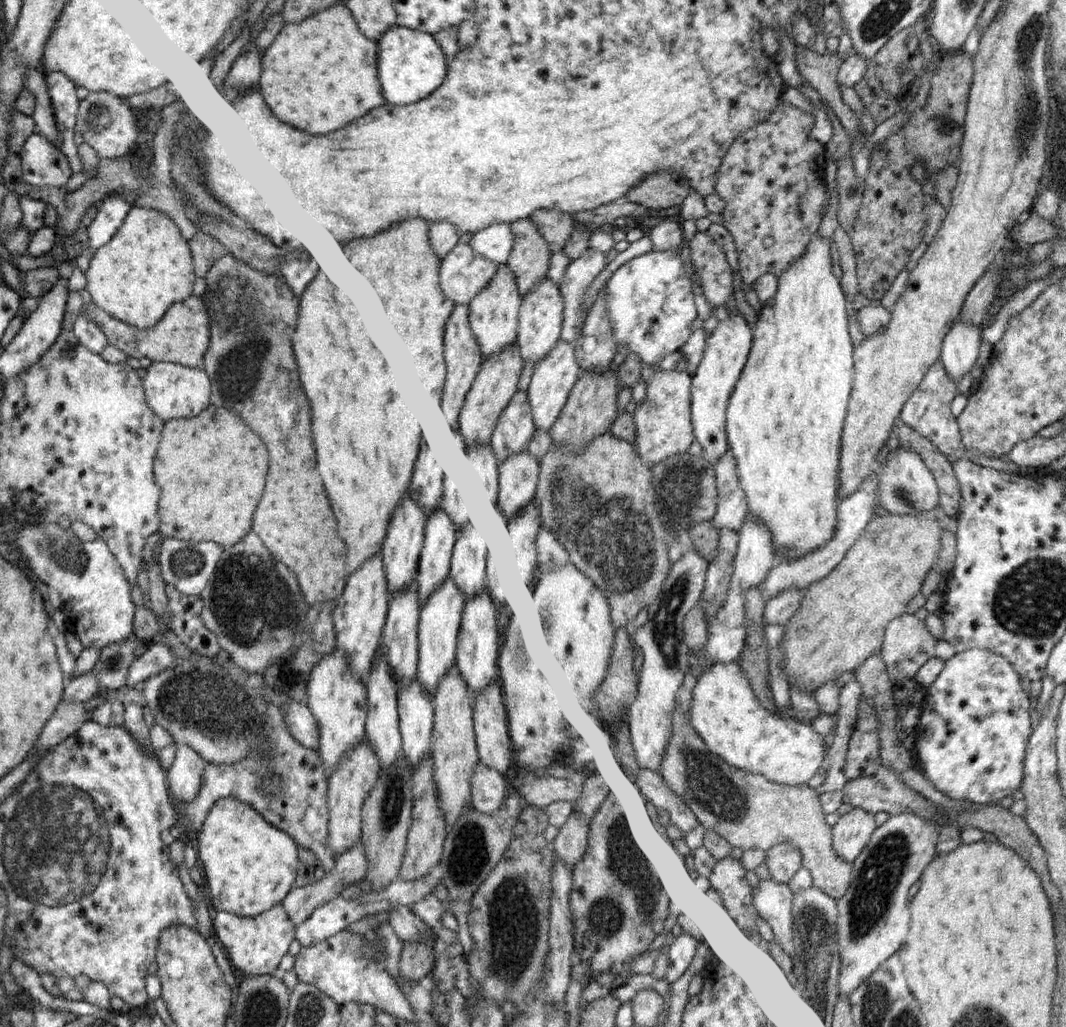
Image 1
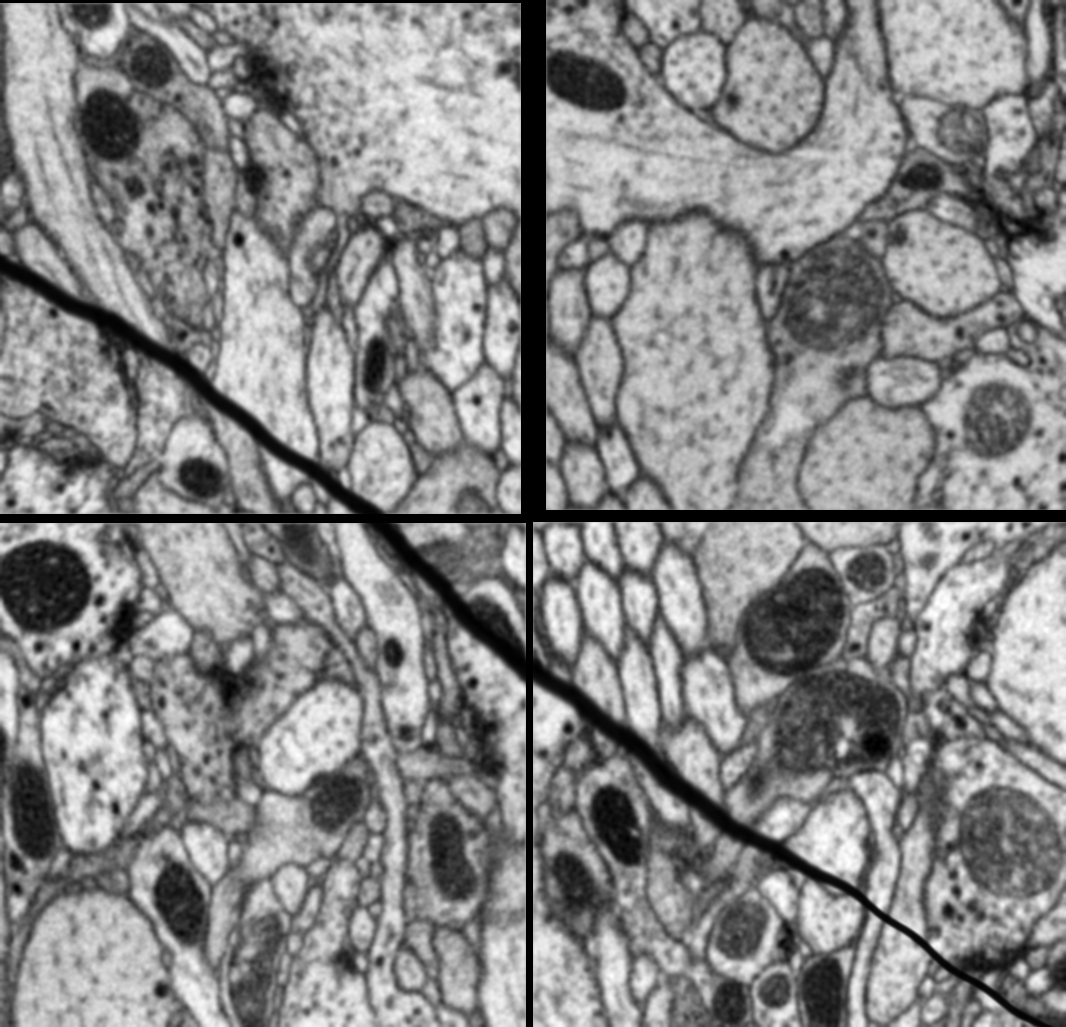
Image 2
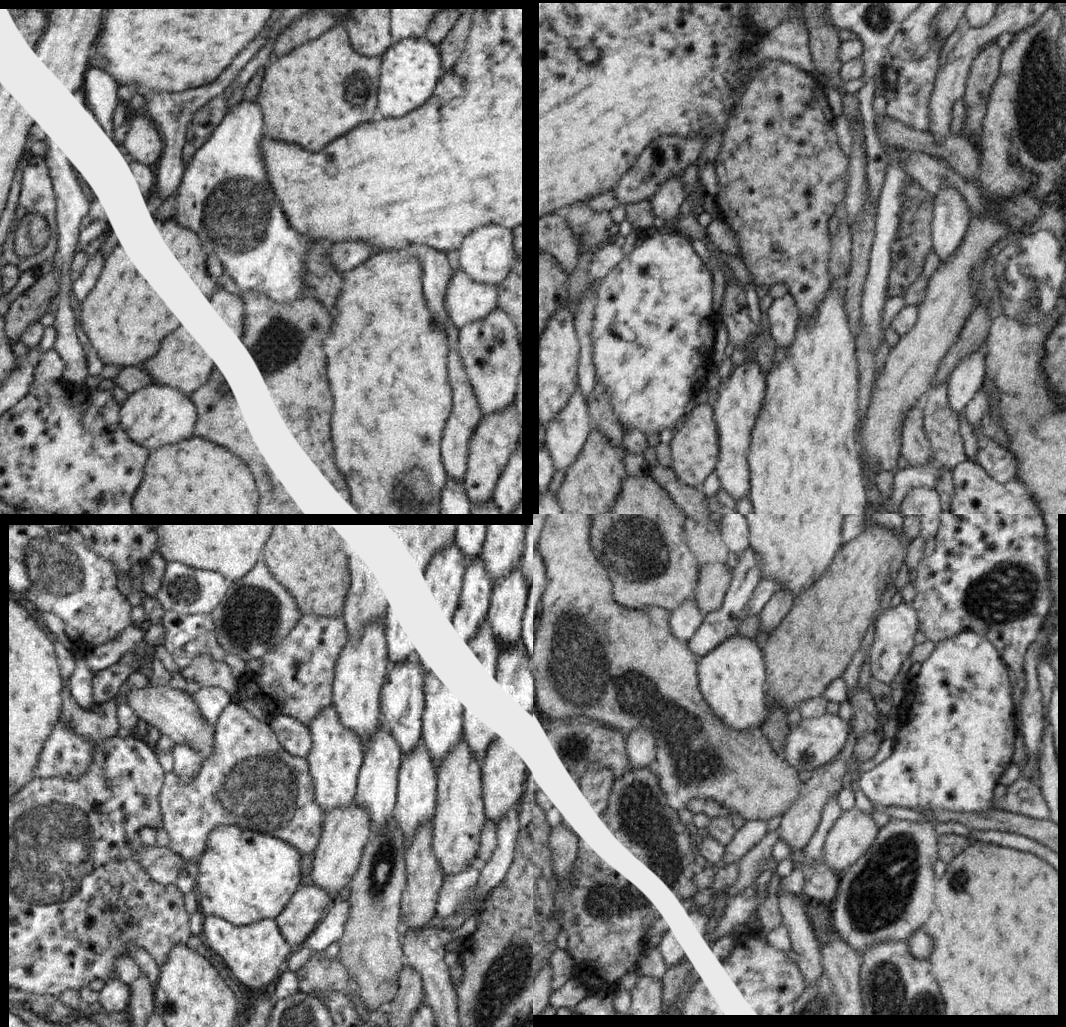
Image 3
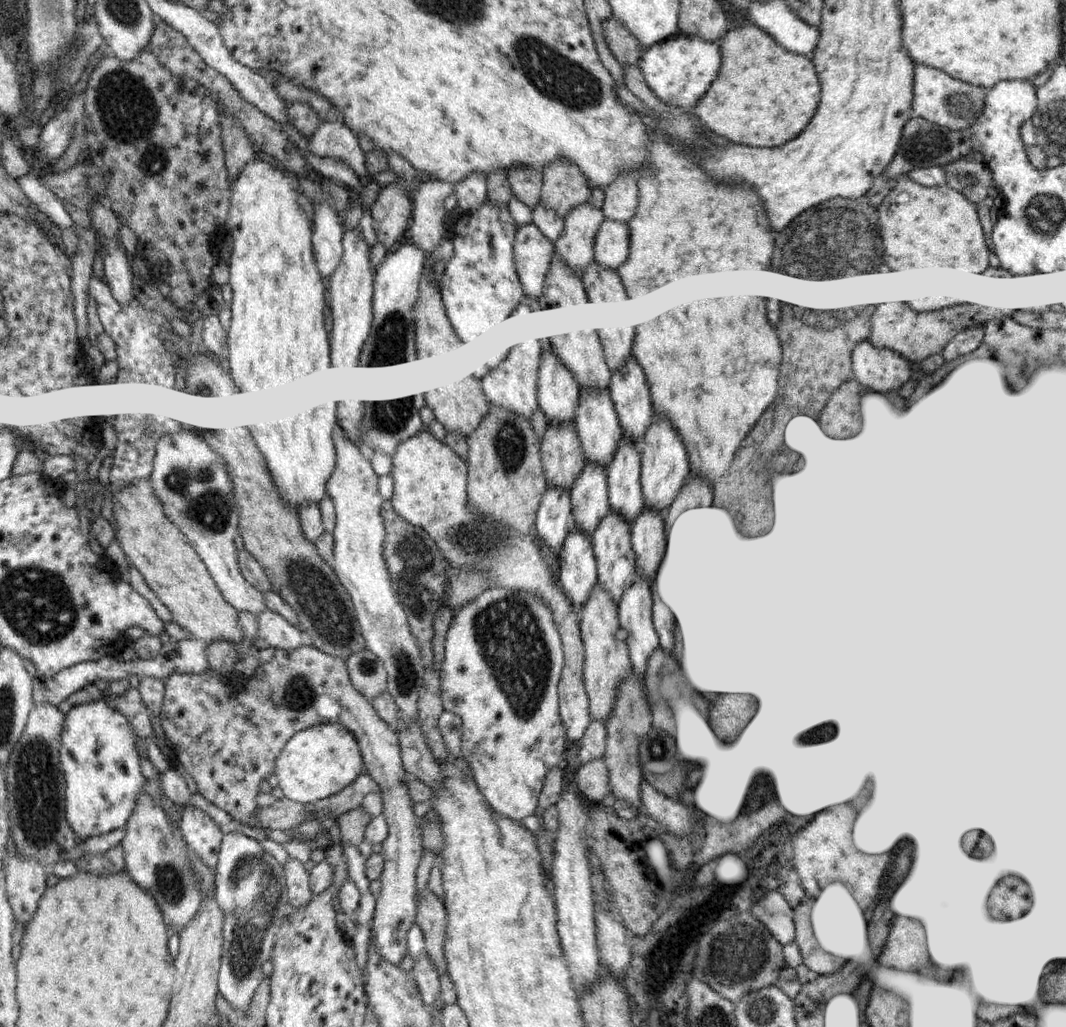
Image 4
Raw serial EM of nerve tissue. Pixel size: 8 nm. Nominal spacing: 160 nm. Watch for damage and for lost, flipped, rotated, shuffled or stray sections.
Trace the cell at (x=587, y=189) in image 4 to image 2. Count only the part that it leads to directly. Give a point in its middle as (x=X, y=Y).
(x=558, y=229)

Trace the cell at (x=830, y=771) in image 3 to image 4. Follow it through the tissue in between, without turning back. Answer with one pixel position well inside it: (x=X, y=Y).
(x=298, y=891)

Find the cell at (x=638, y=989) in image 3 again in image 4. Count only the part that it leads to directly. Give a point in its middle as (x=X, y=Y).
(x=226, y=741)

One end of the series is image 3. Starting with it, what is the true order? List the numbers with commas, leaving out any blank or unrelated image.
3, 1, 2, 4

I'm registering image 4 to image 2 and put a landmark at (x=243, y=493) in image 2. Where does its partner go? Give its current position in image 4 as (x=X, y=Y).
(x=240, y=535)

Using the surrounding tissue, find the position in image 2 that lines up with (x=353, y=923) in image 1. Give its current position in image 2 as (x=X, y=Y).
(x=742, y=901)

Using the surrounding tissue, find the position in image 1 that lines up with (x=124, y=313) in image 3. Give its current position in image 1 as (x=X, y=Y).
(x=137, y=290)

